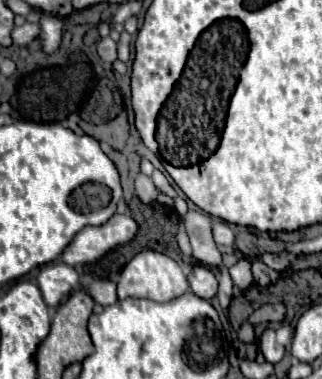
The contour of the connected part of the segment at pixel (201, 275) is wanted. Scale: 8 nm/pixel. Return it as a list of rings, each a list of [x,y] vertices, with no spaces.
[[[204,265],[192,267],[192,273],[188,275],[188,283],[190,283],[192,291],[204,299],[212,299],[218,291],[218,281],[216,281],[214,273]]]

